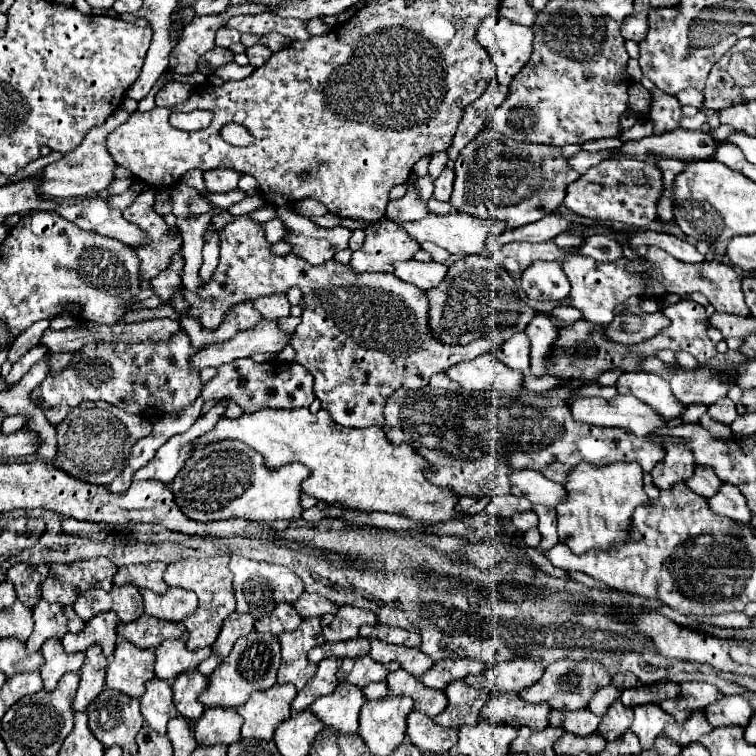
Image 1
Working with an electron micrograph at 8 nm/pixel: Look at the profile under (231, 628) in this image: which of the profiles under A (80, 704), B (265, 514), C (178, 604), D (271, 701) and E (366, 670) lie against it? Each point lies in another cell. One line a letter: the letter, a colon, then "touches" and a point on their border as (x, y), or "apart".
A: apart
B: apart
C: apart
D: apart
E: apart

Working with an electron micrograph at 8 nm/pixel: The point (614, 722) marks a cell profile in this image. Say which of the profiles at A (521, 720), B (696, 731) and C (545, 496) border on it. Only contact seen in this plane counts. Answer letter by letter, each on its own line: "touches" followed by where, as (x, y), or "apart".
A: apart
B: apart
C: apart

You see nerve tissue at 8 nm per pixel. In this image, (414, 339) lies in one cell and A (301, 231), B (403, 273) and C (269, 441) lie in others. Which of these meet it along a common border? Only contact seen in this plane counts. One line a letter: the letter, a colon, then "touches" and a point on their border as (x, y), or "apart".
A: touches (308, 262)
B: touches (408, 282)
C: touches (347, 426)

